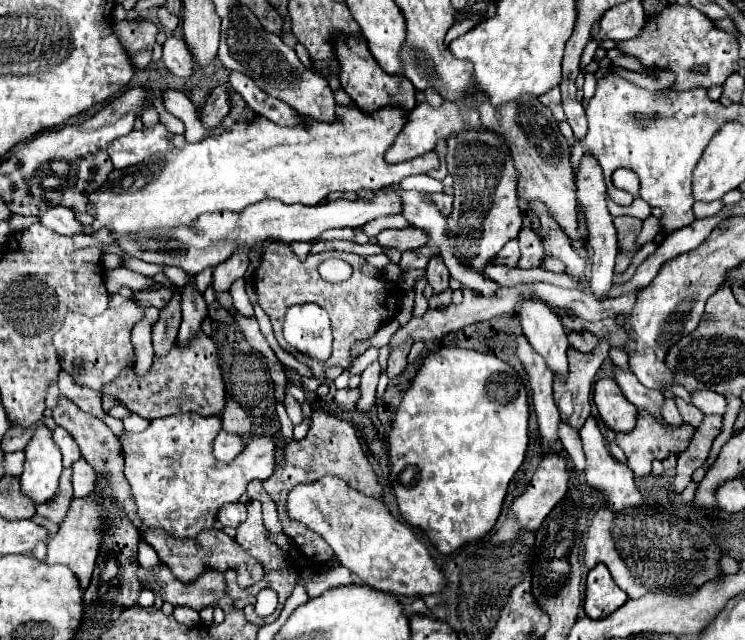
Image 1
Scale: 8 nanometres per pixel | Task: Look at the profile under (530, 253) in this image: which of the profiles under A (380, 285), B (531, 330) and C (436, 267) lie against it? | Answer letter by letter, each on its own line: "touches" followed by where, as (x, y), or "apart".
A: apart
B: apart
C: apart

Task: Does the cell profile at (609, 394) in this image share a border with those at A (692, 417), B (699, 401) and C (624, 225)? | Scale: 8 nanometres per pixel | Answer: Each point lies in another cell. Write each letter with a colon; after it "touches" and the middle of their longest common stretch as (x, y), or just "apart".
A: apart
B: apart
C: apart

